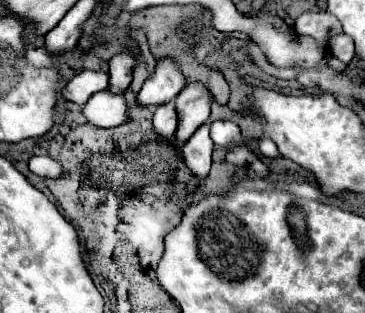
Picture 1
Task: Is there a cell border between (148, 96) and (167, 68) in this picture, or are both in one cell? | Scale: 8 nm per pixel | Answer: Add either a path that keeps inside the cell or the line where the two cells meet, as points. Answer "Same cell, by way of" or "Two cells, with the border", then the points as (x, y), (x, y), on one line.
Same cell, by way of (158, 82)

